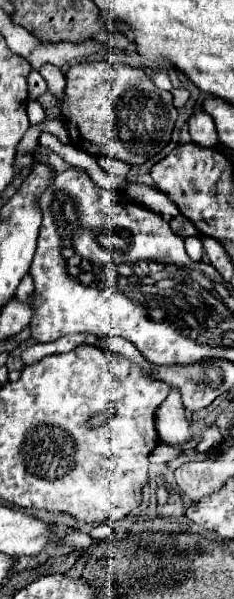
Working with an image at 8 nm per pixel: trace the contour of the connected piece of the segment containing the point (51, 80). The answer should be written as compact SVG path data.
M43 65L43 67L39 69L39 73L41 73L41 77L45 79L47 89L49 89L59 101L63 101L63 93L65 93L65 77L63 77L61 69L55 67L55 65Z

